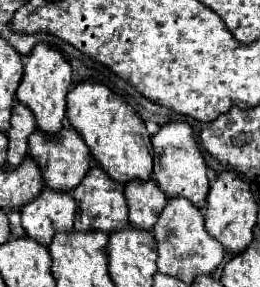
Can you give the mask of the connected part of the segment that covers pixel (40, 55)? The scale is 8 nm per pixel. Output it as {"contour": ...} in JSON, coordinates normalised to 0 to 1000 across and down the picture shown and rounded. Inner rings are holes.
{"contour":[[[154,150],[131,164],[131,178],[100,206],[92,268],[85,268],[85,289],[62,317],[62,345],[123,387],[138,436],[162,463],[215,470],[246,436],[238,422],[254,401],[254,324],[269,303],[277,303],[269,226],[246,213],[246,199],[231,192],[223,171],[200,171],[192,157]]]}

